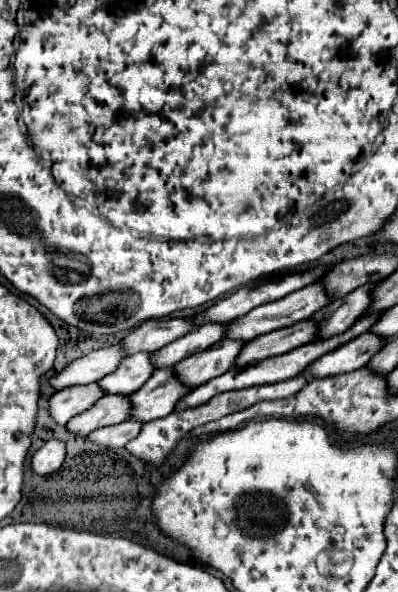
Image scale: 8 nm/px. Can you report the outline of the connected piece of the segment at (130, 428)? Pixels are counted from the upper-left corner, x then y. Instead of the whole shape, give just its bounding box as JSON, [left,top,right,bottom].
[88,420,142,448]

